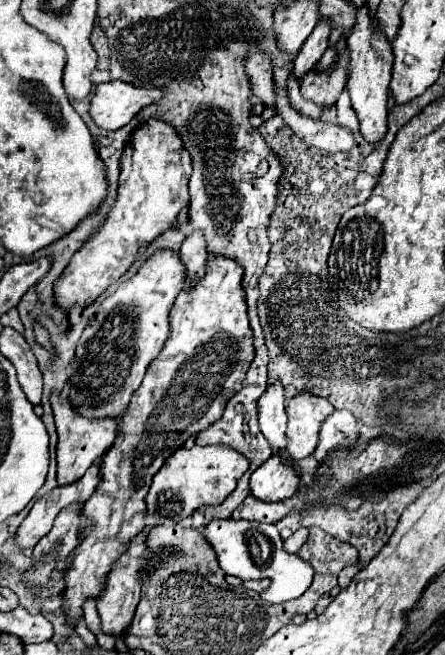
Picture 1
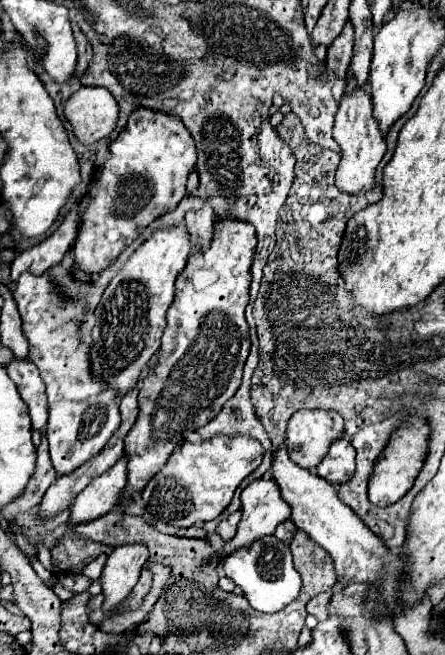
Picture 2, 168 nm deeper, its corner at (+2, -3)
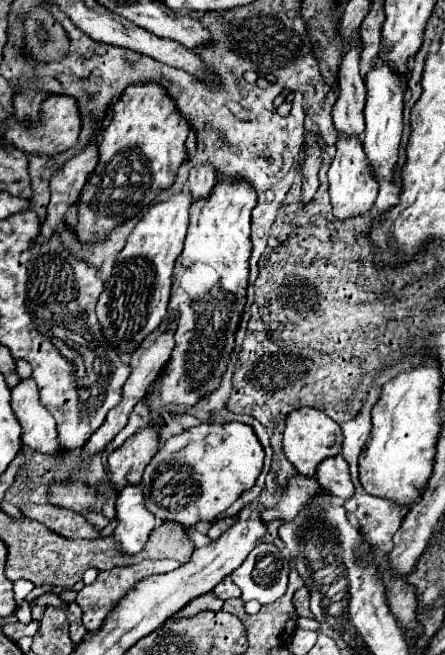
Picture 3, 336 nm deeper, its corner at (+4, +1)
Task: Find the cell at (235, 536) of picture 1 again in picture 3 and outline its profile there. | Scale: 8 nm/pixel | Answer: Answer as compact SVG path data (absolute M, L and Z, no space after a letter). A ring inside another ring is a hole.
M261 542L251 550L247 560L231 572L233 582L241 588L245 602L257 600L259 604L271 604L281 598L287 590L289 562L275 544ZM259 562L259 572L253 574Z

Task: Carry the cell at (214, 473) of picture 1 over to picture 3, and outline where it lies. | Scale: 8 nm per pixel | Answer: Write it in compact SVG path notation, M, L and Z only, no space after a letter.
M241 422L201 424L171 436L145 468L141 490L145 506L159 518L195 526L225 512L237 496L251 488L263 468L263 446L255 432Z

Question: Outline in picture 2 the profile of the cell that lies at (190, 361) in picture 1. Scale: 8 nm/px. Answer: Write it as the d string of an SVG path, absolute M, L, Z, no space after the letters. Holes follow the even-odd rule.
M219 218L215 222L213 240L207 250L193 246L187 266L175 284L175 300L167 312L167 328L163 332L163 342L157 354L157 362L151 366L147 378L141 380L139 390L139 418L125 438L125 458L129 460L127 488L121 496L121 504L131 502L131 496L139 492L151 476L155 476L175 450L183 442L185 430L197 430L205 426L213 416L219 414L221 406L237 392L243 376L243 364L249 354L249 326L245 322L245 306L249 302L251 284L251 264L255 254L257 238L255 228L237 218ZM197 280L209 280L209 284L199 284Z

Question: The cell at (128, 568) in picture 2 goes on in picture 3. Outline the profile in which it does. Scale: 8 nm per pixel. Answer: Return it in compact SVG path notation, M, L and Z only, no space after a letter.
M127 486L117 496L117 518L119 526L113 538L121 544L125 554L137 554L145 548L149 534L155 528L155 516L145 508L143 494L139 486Z

